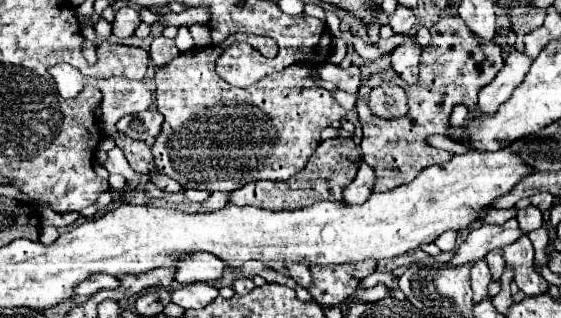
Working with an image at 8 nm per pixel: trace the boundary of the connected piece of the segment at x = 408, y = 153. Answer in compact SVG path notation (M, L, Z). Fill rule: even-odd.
M447 16L439 20L431 28L431 44L429 48L423 48L421 64L419 64L419 80L415 84L403 82L399 74L389 70L381 70L369 78L362 78L358 91L356 109L361 118L363 128L363 140L361 140L361 152L363 160L375 168L377 172L377 192L391 190L399 184L411 182L423 168L431 164L441 164L453 158L451 152L433 148L427 138L431 134L449 134L449 116L455 106L463 104L469 108L469 112L477 106L477 94L483 86L487 86L497 72L503 68L503 56L501 48L493 42L485 42L483 38L477 38L459 16ZM451 32L457 32L459 38L453 38ZM383 80L391 80L395 84L403 82L403 90L409 96L409 114L401 120L381 120L371 116L367 106L371 88L379 86Z

